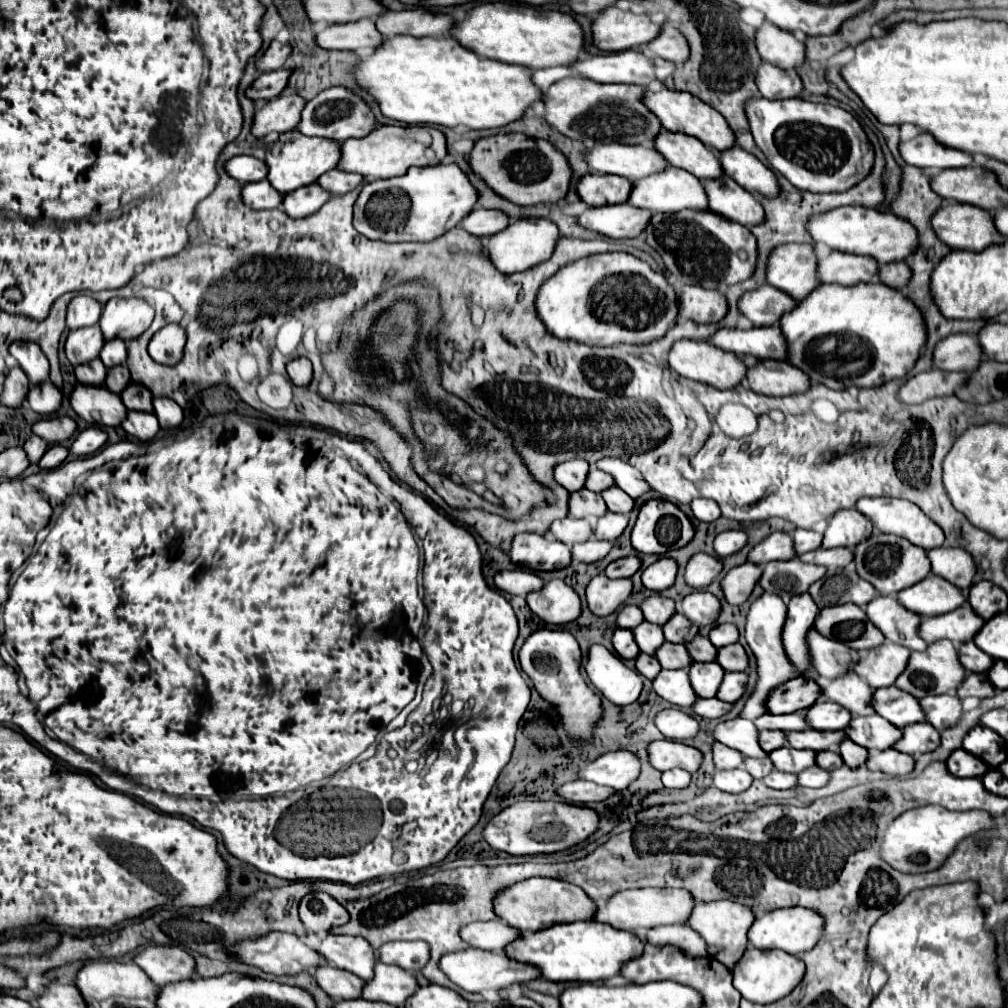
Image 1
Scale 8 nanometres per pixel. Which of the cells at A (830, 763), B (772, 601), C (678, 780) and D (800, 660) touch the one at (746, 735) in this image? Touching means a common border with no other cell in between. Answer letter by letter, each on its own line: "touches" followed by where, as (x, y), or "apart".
A: apart
B: touches (747, 718)
C: apart
D: apart

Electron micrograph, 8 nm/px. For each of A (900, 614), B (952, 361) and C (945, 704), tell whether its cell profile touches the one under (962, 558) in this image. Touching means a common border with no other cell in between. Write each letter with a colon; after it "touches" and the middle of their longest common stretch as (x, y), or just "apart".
A: apart
B: apart
C: apart

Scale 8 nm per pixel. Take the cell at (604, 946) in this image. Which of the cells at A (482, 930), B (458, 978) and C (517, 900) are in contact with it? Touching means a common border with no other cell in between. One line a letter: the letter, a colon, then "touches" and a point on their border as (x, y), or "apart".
A: touches (513, 940)
B: touches (524, 961)
C: touches (557, 924)

